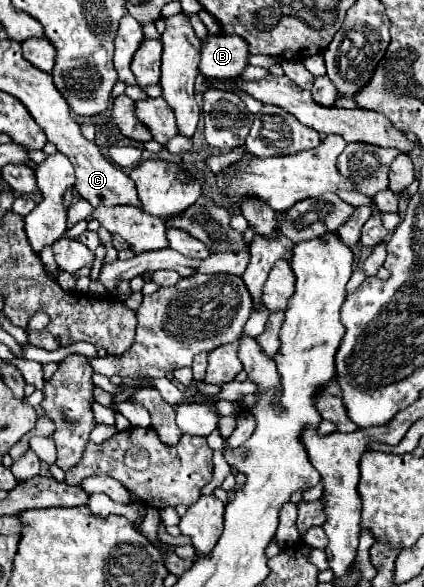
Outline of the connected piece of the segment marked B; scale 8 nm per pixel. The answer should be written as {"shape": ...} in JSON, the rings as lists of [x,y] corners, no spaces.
{"shape":[[[207,36],[201,42],[199,72],[205,78],[235,78],[247,66],[247,42],[235,36]]]}

